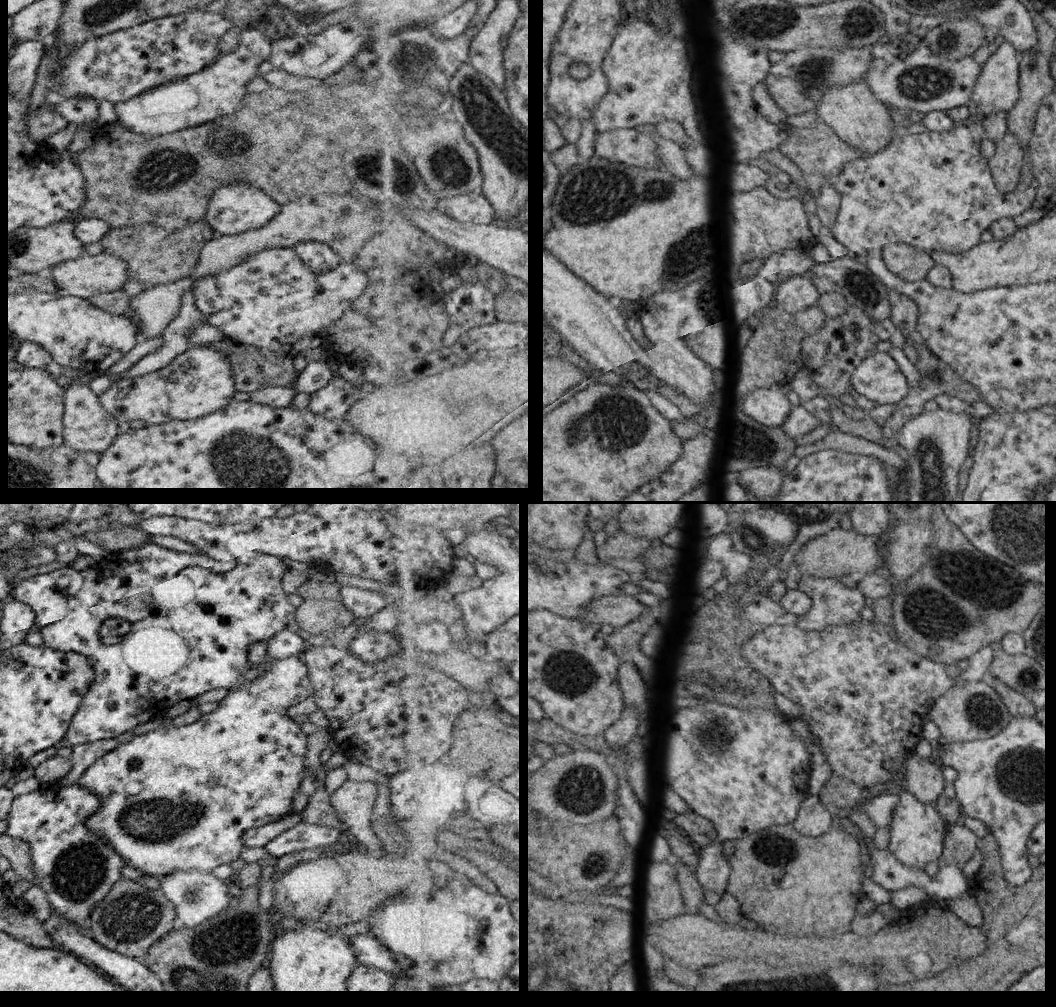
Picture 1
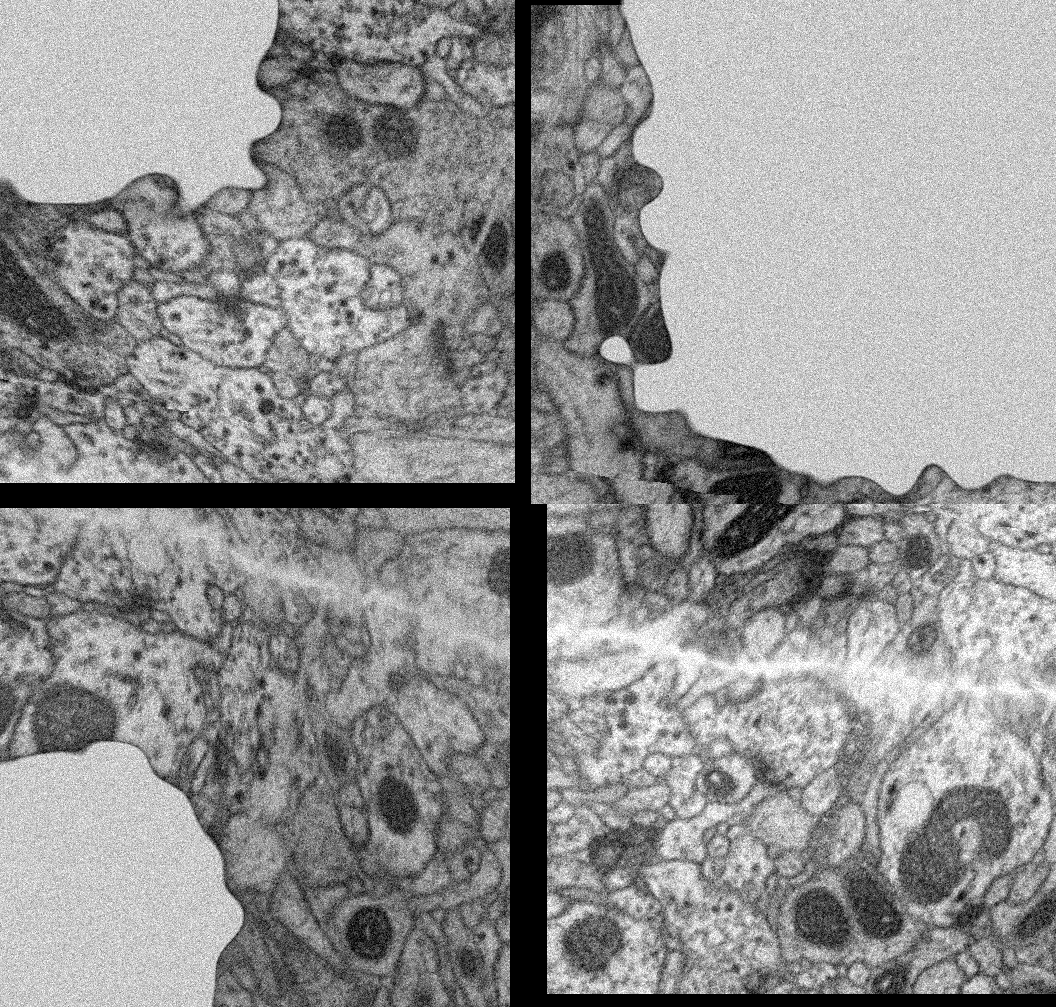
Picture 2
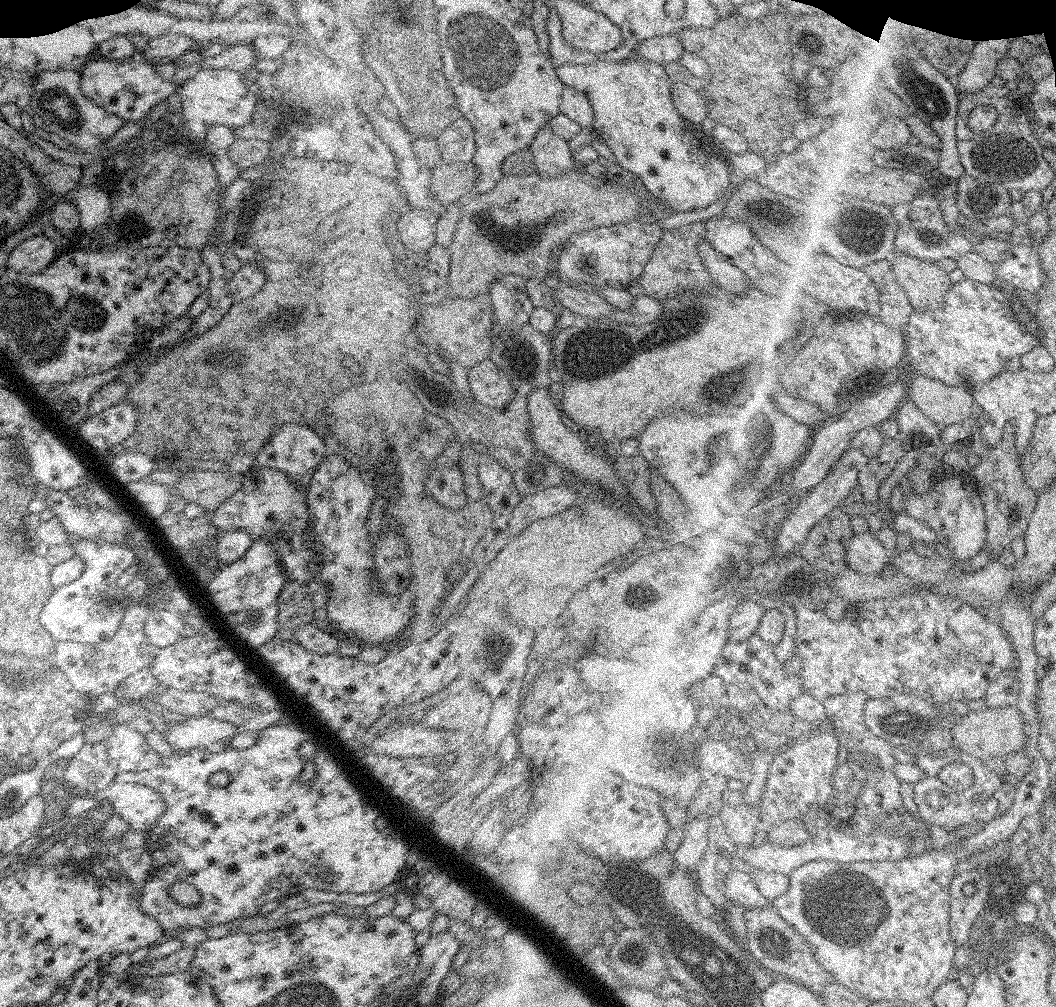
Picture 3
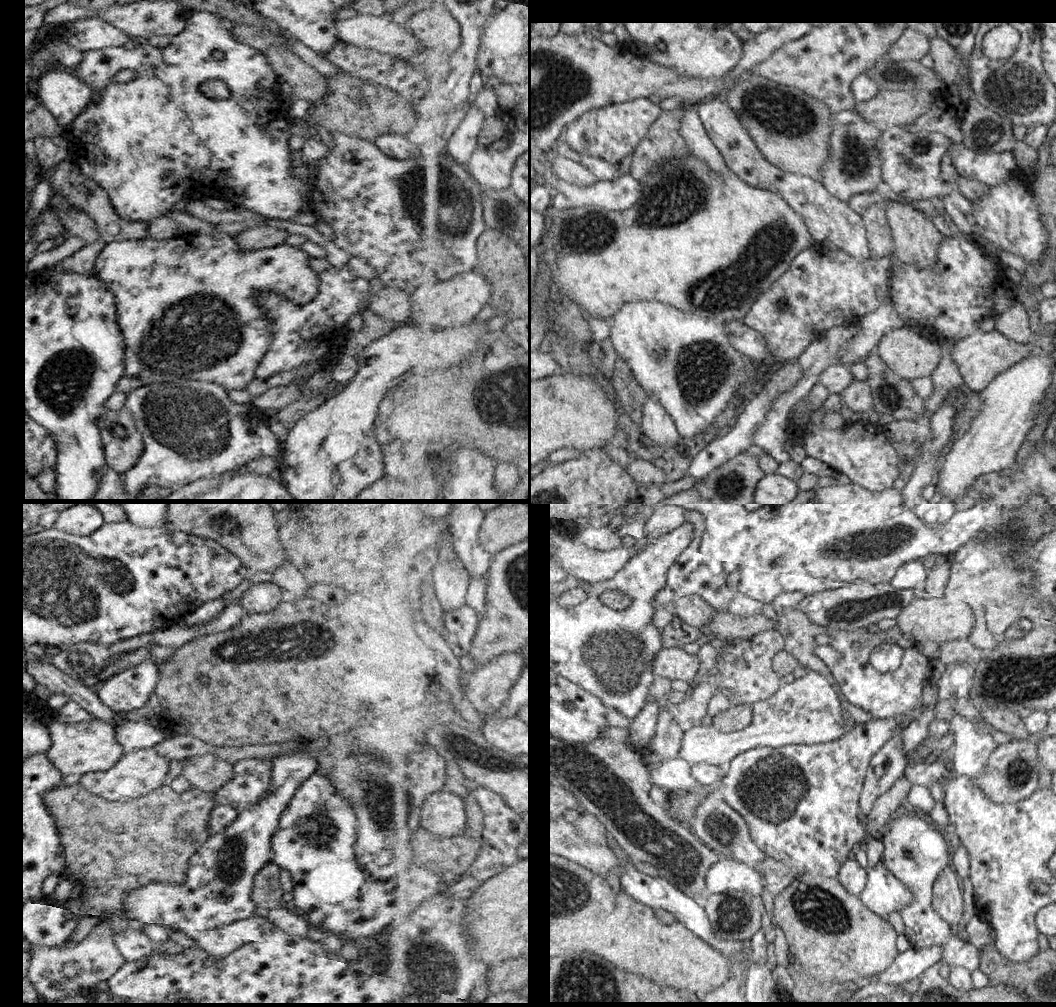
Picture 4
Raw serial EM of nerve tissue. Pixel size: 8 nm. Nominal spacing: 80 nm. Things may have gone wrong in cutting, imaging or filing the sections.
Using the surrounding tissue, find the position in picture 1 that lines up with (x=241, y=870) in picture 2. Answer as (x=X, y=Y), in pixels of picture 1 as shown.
(x=432, y=804)

